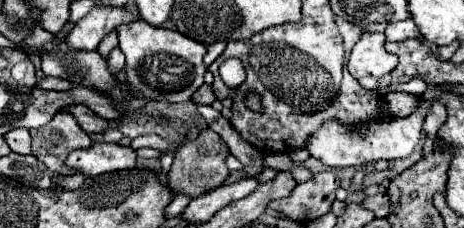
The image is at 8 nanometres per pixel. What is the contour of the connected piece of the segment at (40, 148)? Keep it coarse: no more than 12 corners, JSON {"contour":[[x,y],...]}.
{"contour":[[59,112],[29,130],[31,154],[57,174],[71,150],[91,138],[75,118]]}

